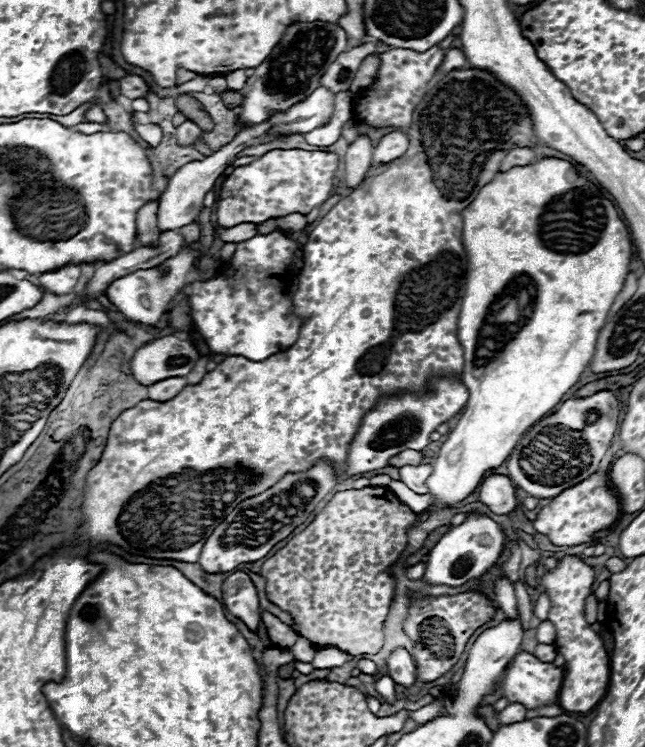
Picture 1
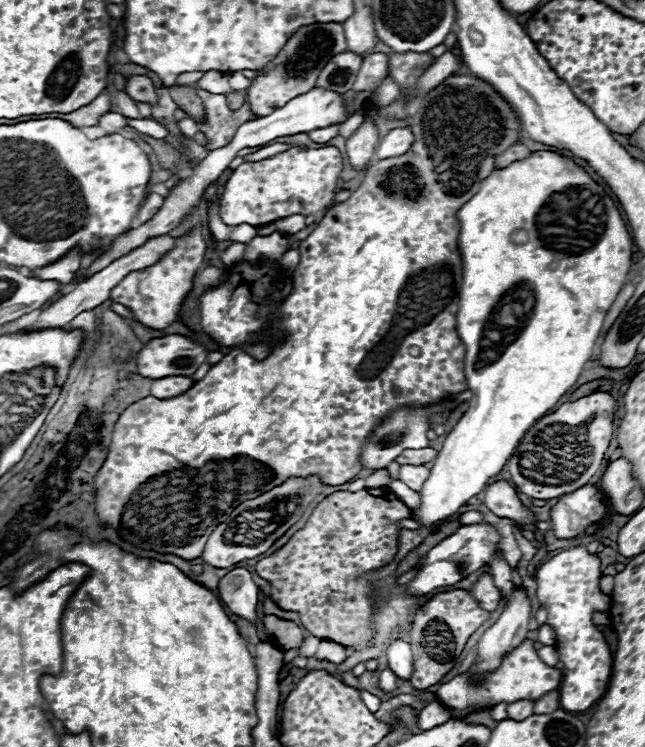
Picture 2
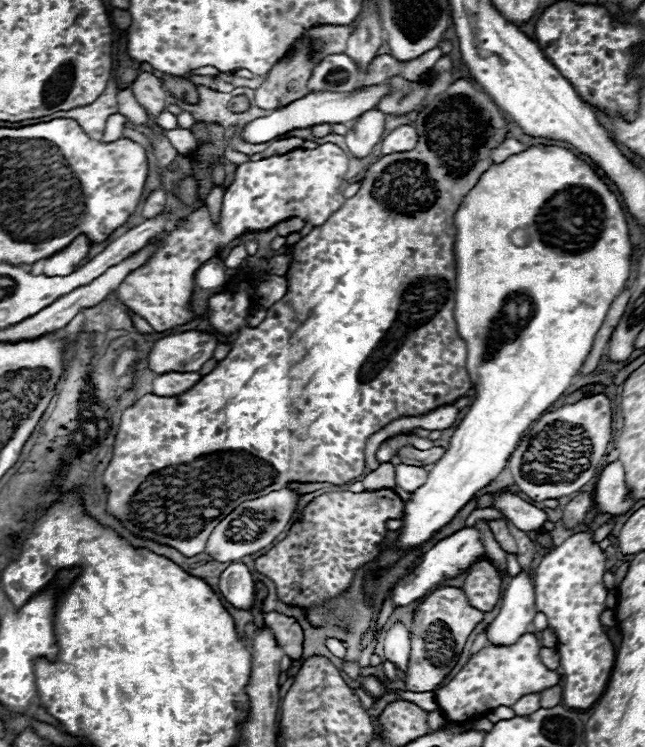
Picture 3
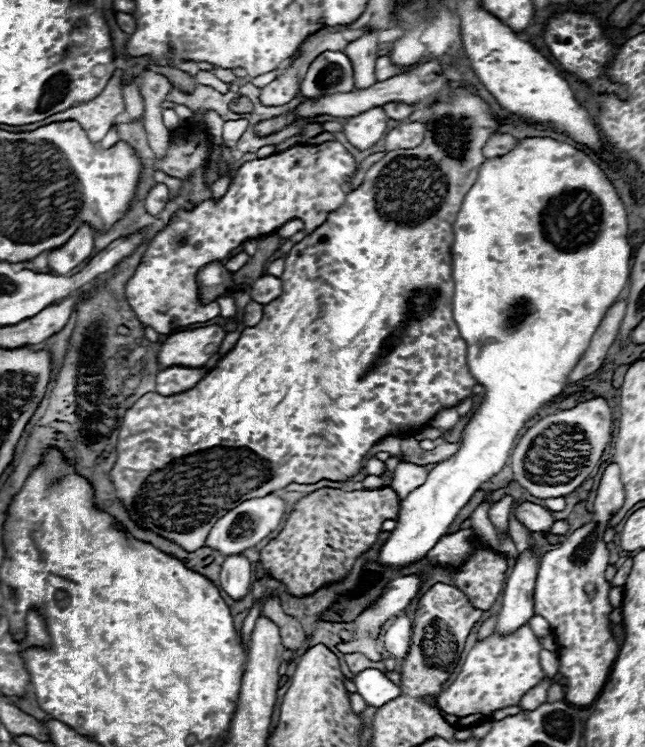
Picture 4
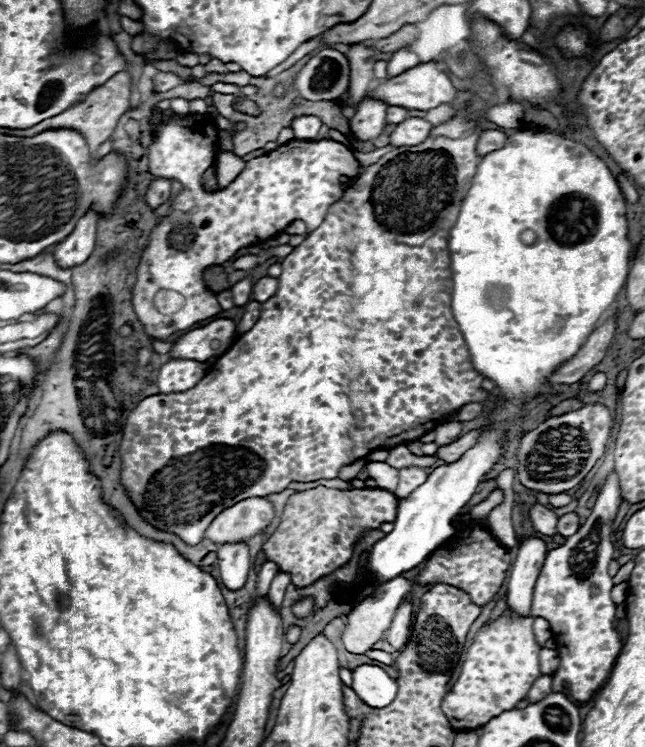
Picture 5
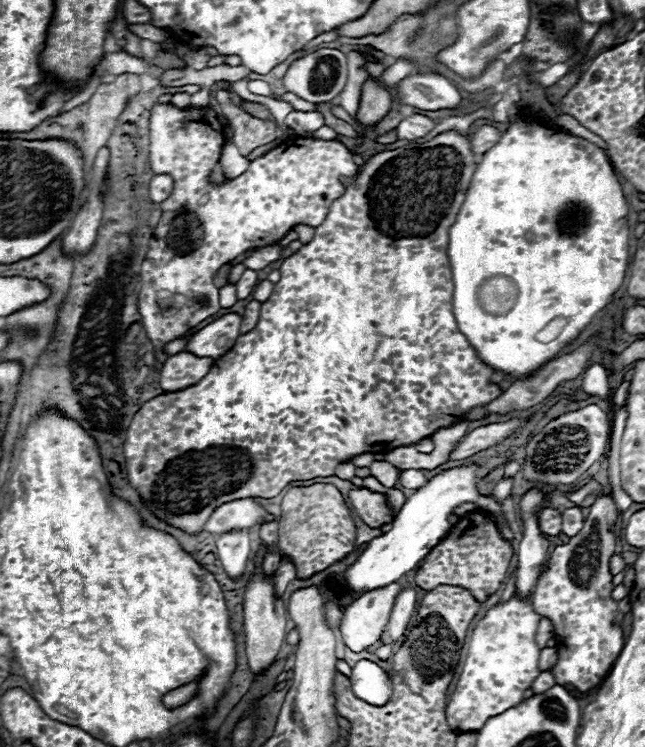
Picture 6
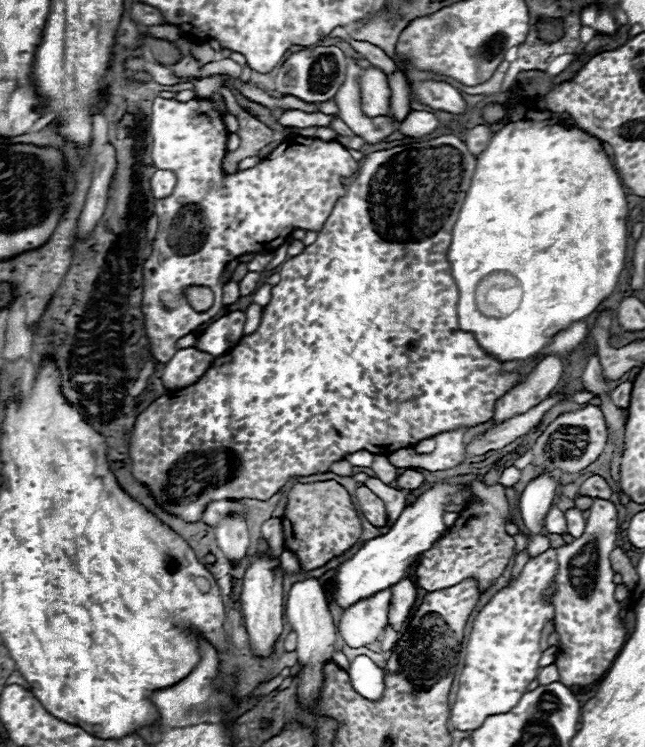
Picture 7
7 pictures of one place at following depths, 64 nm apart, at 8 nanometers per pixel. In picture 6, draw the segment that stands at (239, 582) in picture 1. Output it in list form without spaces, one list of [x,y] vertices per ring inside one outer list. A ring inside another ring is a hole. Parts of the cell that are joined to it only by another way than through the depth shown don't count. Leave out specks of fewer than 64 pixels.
[[[232,530],[218,536],[218,560],[228,576],[236,578],[244,574],[250,556],[250,540],[246,530]]]

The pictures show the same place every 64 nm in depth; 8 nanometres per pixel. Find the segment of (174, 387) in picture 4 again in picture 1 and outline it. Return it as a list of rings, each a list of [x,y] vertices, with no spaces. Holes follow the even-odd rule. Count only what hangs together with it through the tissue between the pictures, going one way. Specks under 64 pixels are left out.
[[[174,376],[170,380],[160,380],[158,384],[148,386],[148,398],[164,402],[164,400],[170,400],[170,398],[178,396],[186,386],[188,386],[188,382],[182,376]]]

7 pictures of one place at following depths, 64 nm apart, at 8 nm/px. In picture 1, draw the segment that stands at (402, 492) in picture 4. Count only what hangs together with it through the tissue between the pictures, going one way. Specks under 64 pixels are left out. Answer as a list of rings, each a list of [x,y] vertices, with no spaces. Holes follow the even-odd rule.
[[[418,464],[418,466],[402,466],[400,468],[400,480],[416,494],[426,494],[426,478],[432,474],[430,464]]]

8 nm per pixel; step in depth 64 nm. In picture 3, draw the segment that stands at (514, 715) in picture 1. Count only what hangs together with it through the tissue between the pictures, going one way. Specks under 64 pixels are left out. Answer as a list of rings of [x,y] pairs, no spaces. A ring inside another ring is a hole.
[[[536,692],[536,694],[526,694],[526,696],[522,696],[522,698],[512,706],[512,710],[514,710],[516,716],[528,716],[530,712],[536,712],[538,708],[540,708],[540,692]]]

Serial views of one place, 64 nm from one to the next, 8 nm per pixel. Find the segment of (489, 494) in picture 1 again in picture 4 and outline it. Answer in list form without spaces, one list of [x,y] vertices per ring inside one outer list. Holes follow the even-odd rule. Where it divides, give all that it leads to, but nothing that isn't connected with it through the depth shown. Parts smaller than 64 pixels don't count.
[[[522,502],[518,506],[516,516],[520,518],[520,522],[530,530],[530,532],[544,532],[550,534],[550,528],[554,524],[552,512],[548,508],[542,508],[538,504],[532,502]]]

